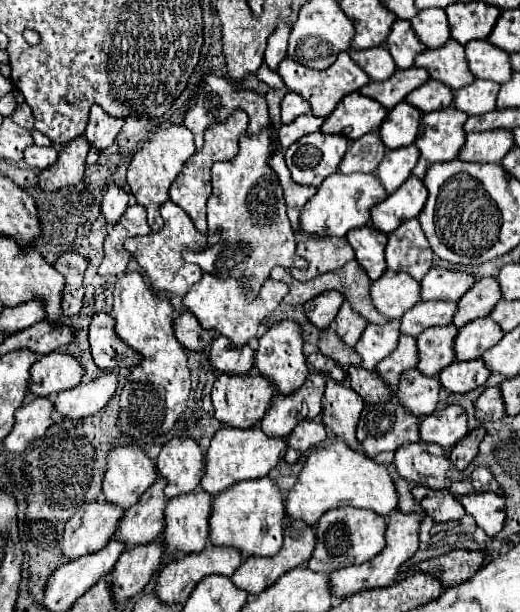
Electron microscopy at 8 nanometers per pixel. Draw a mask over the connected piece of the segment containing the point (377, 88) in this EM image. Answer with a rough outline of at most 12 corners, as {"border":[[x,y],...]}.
{"border":[[426,68],[396,70],[360,94],[392,110],[428,80]]}

